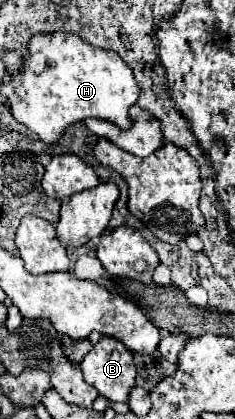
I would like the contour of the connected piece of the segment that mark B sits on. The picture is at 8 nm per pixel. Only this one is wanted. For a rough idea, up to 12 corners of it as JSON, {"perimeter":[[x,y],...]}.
{"perimeter":[[101,338],[79,364],[99,396],[129,402],[133,354]]}

